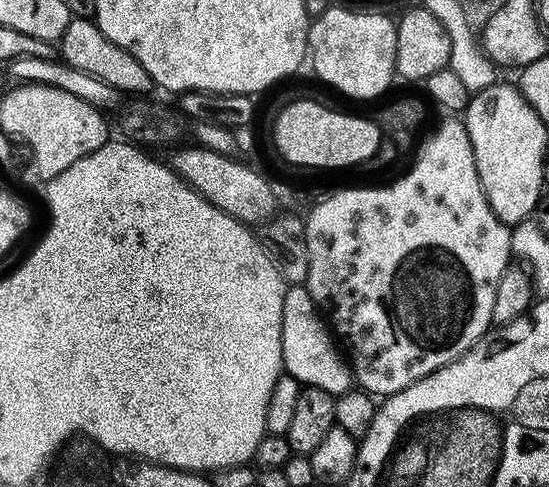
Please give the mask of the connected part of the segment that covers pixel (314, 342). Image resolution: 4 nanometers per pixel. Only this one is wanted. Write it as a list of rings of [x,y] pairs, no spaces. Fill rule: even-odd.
[[[289,285],[282,300],[283,373],[294,376],[294,380],[298,380],[301,387],[322,388],[322,392],[337,396],[347,394],[354,386],[354,371],[346,361],[341,347],[332,343],[332,338],[334,339],[333,331],[320,313],[316,301],[310,296],[307,285]]]

